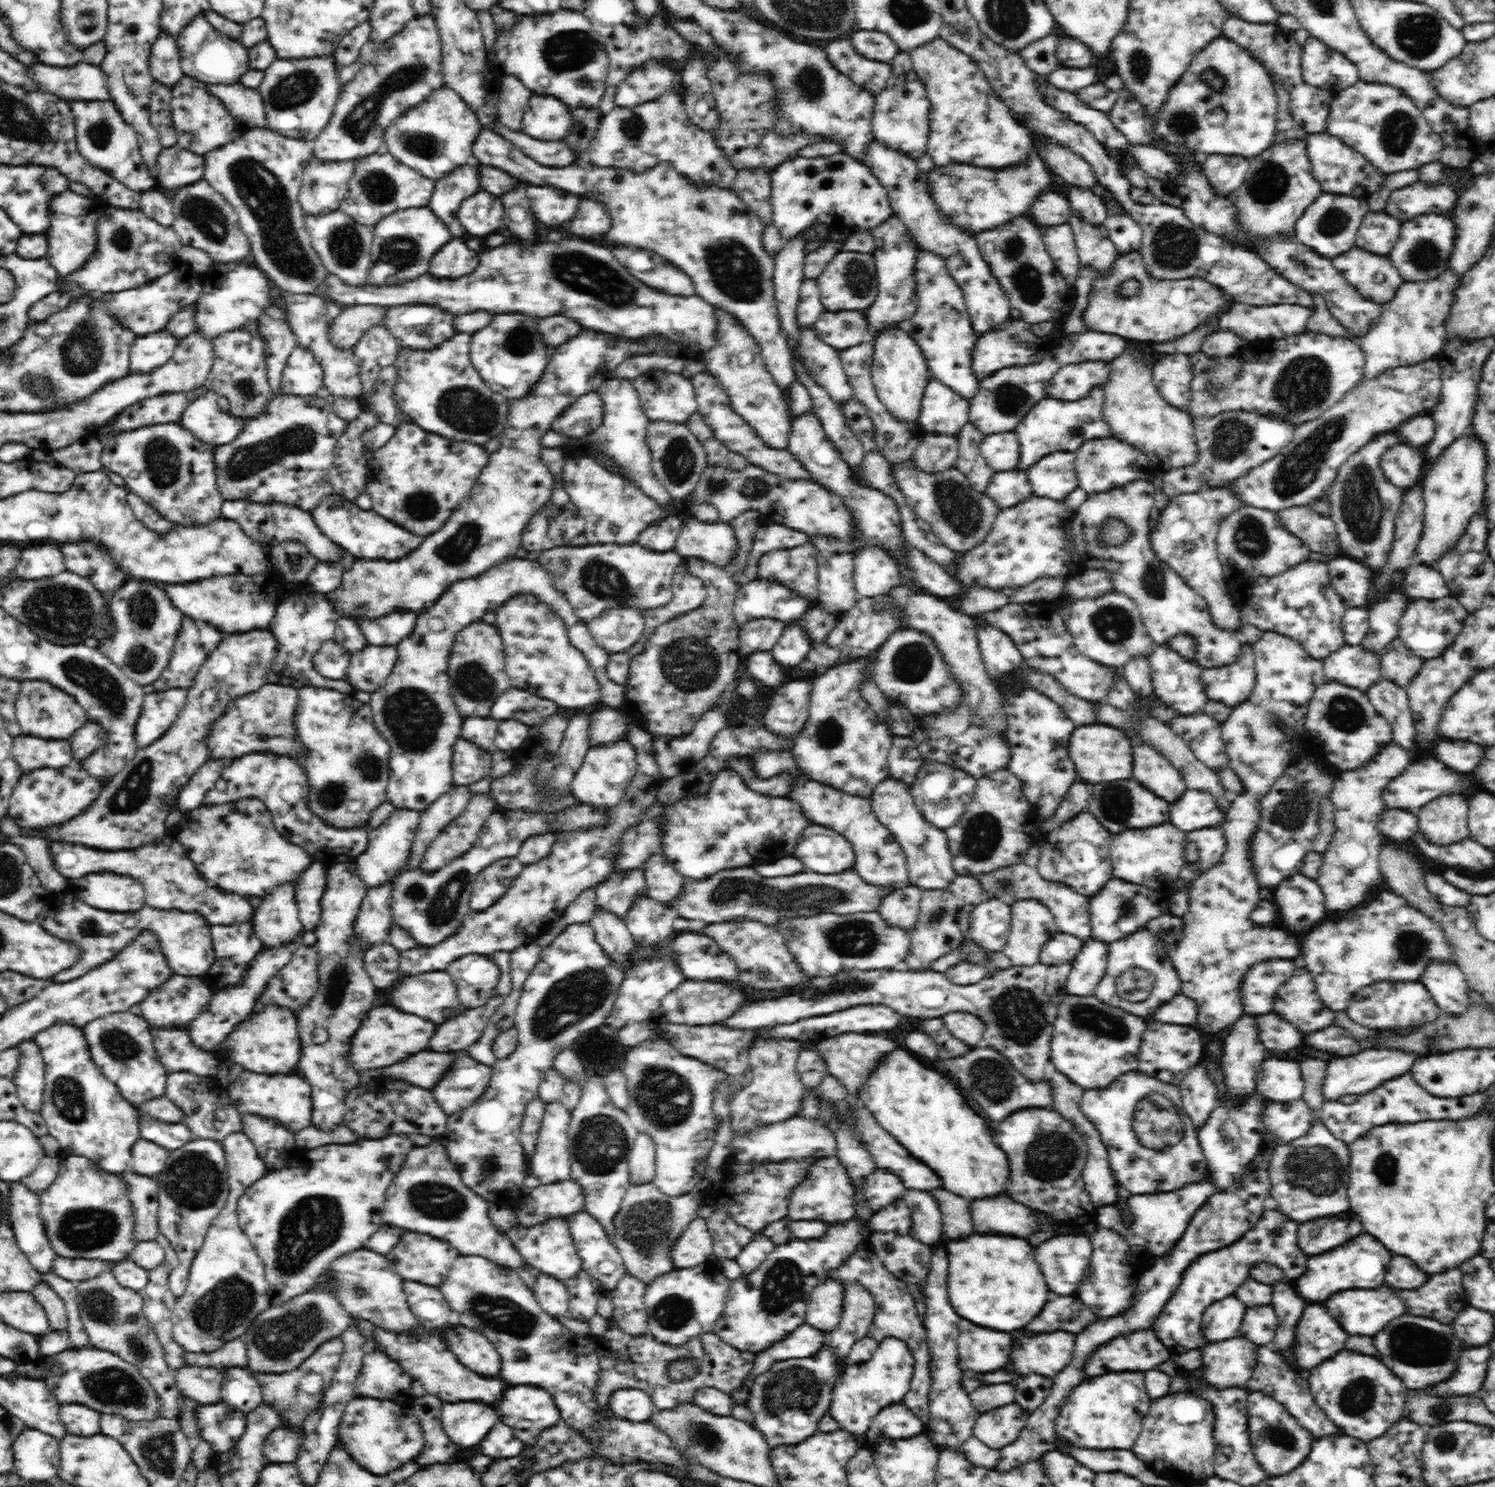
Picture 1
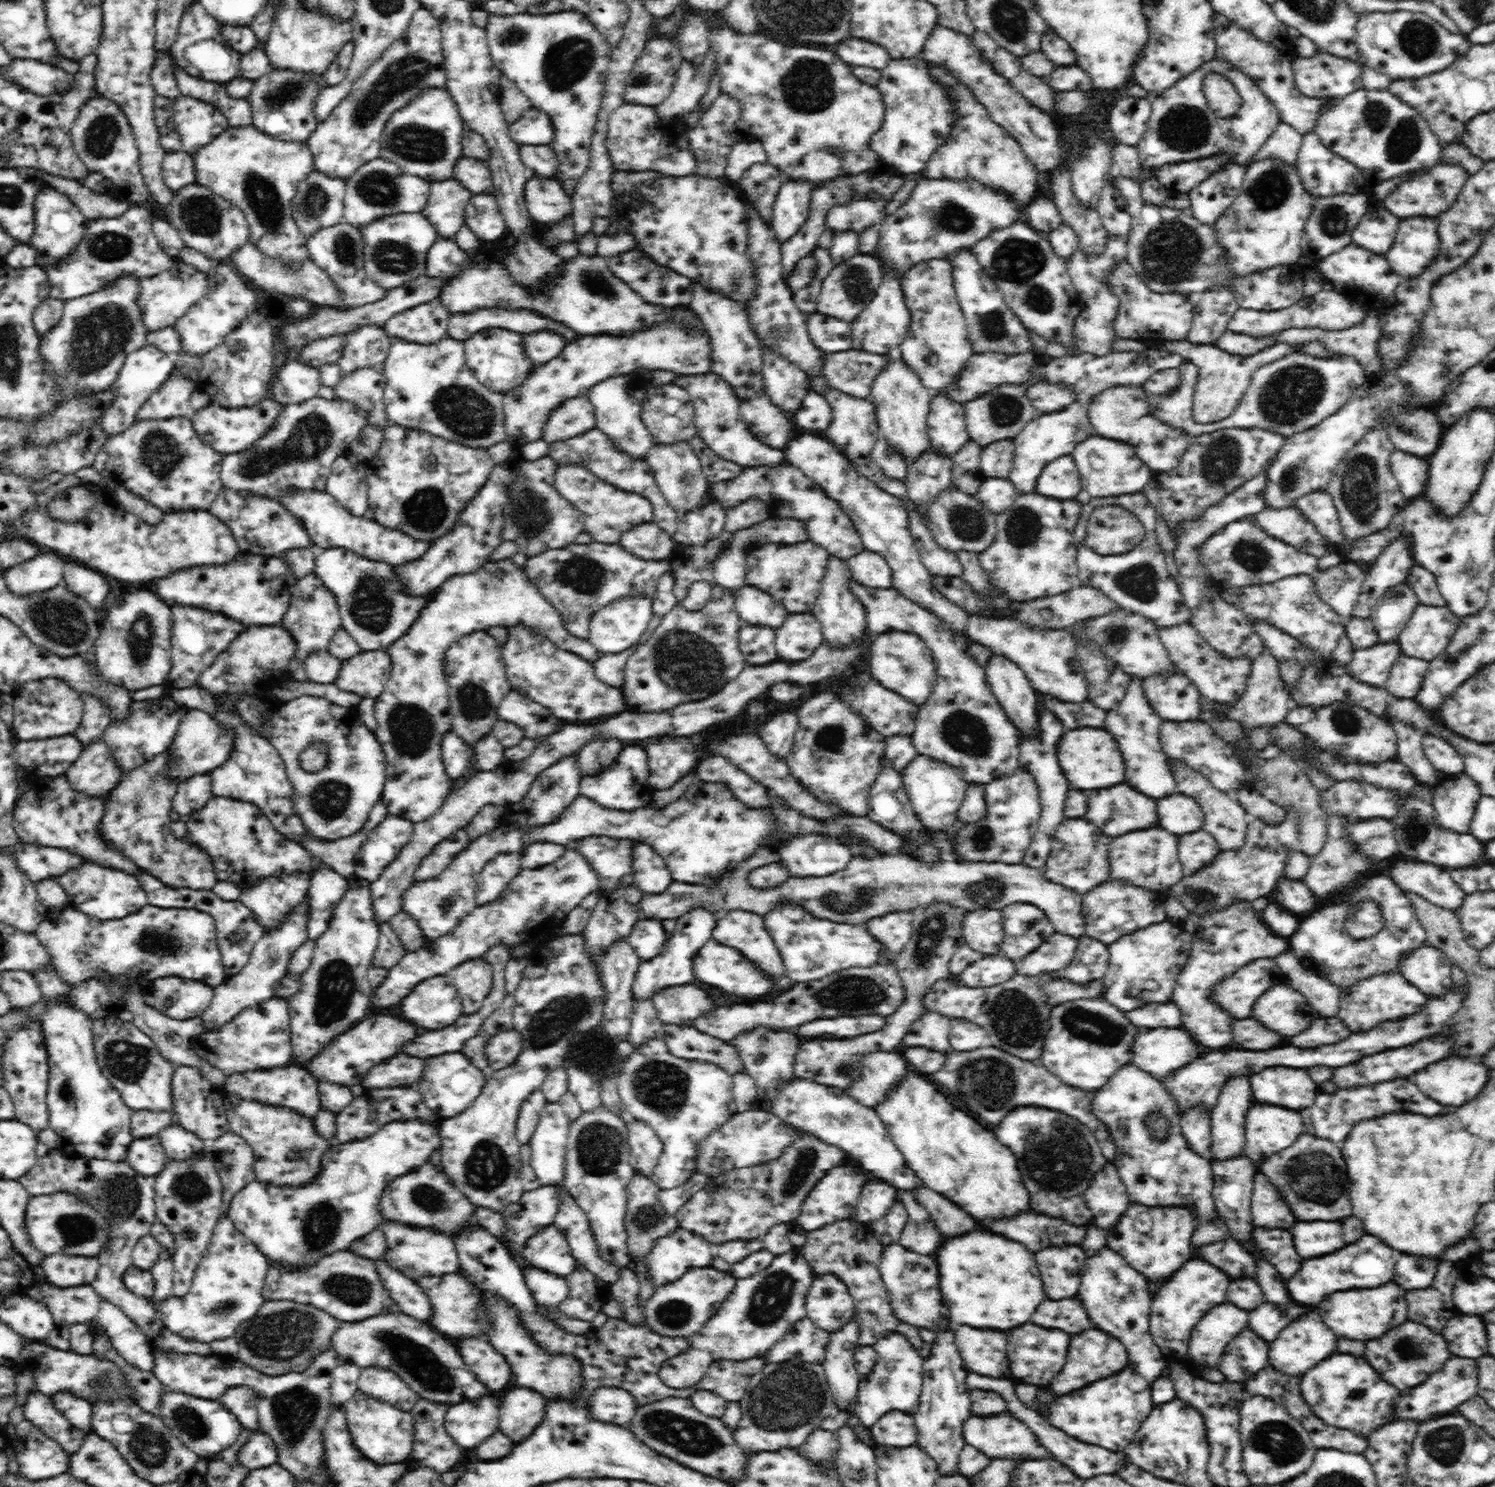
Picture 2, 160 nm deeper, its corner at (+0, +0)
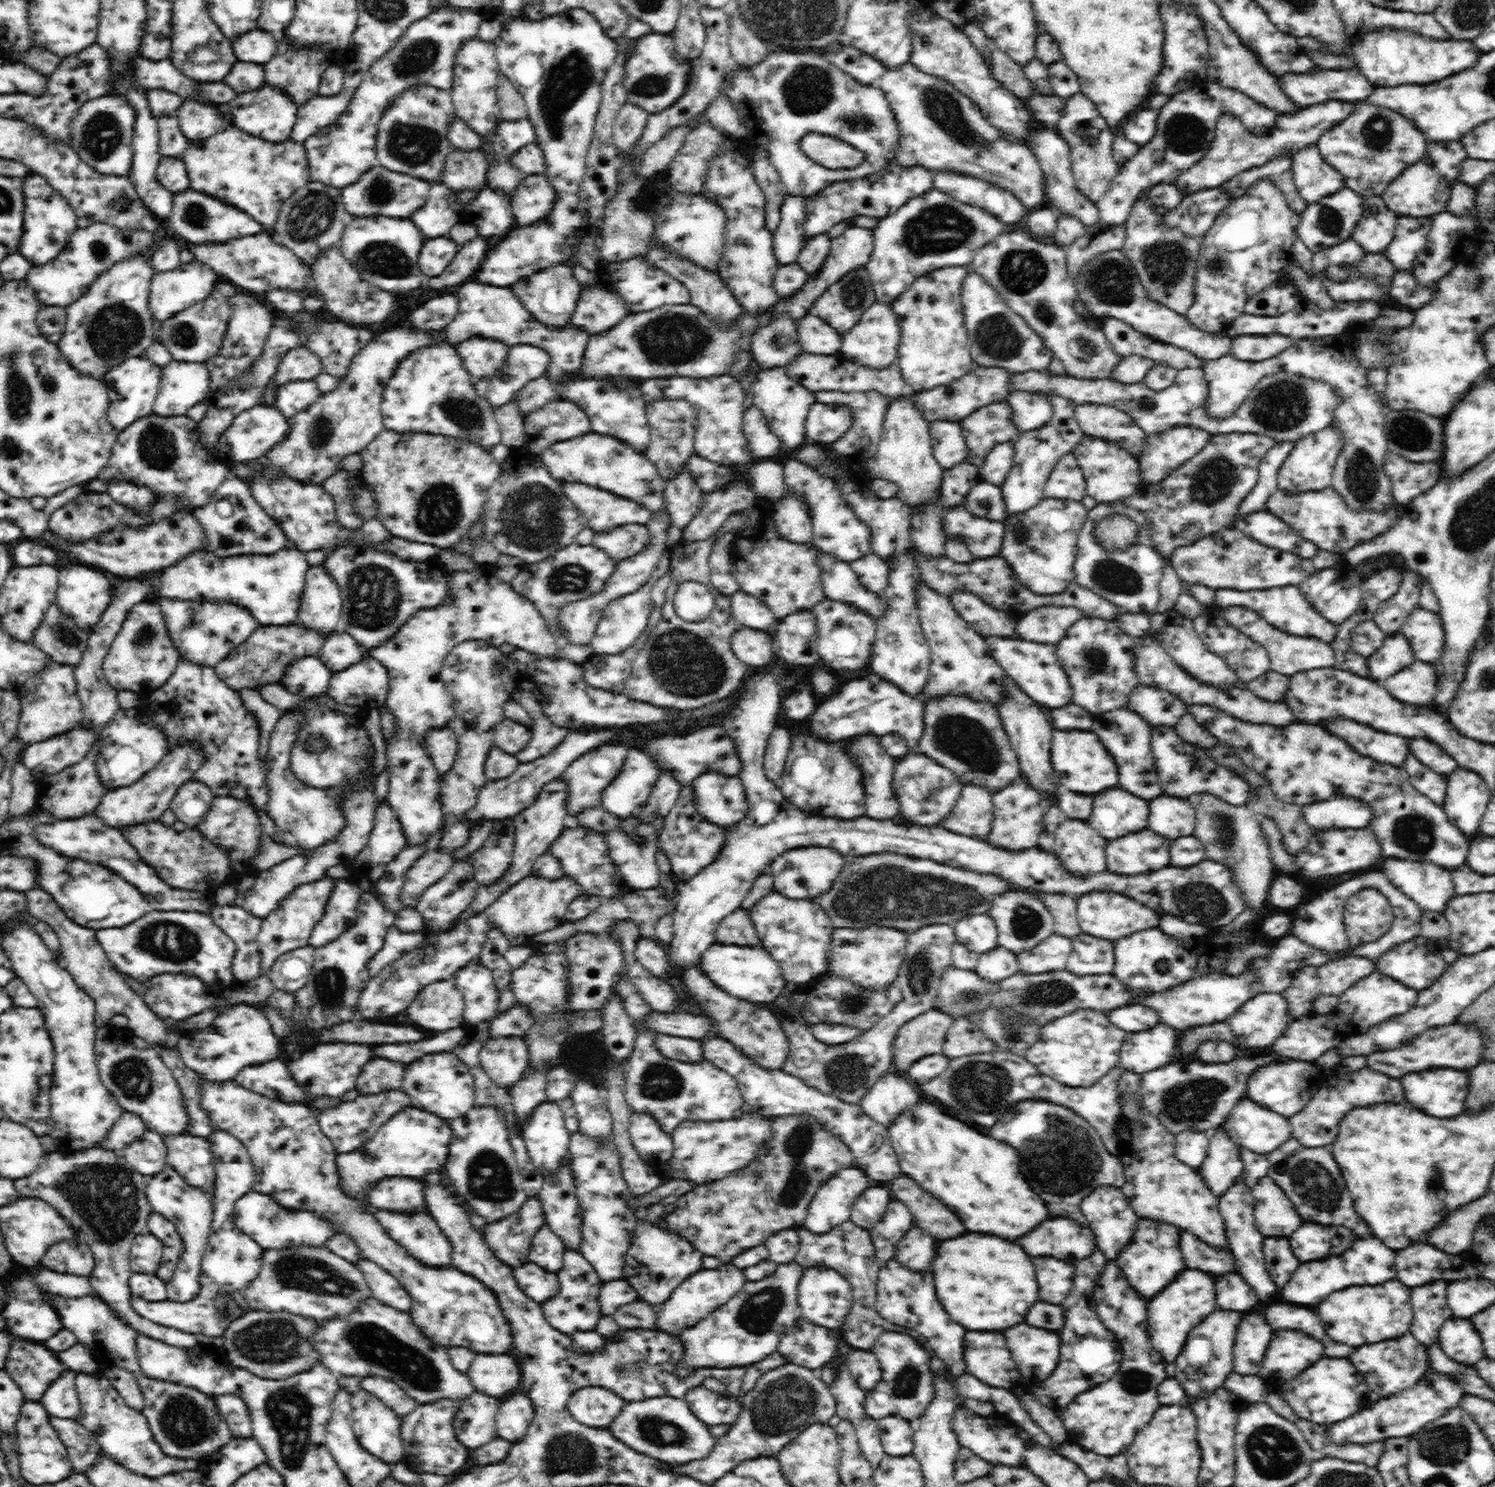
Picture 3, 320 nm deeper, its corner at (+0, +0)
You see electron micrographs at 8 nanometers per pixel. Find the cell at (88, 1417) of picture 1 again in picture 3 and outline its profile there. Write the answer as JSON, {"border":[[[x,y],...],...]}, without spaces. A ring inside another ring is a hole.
{"border":[[[62,1371],[56,1382],[52,1382],[41,1399],[41,1404],[56,1418],[75,1419],[80,1414],[80,1402],[75,1386],[77,1372]]]}

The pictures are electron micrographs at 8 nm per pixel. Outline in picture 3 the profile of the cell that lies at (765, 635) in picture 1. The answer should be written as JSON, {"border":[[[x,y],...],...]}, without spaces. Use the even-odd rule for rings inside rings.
{"border":[[[741,627],[731,637],[731,650],[749,666],[764,666],[774,658],[773,638],[763,630]]]}

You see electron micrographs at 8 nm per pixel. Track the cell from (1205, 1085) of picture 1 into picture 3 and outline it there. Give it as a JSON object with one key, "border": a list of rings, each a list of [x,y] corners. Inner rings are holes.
{"border":[[[1184,1131],[1178,1133],[1175,1137],[1176,1158],[1179,1158],[1186,1165],[1190,1165],[1196,1169],[1200,1168],[1209,1149],[1209,1133]]]}

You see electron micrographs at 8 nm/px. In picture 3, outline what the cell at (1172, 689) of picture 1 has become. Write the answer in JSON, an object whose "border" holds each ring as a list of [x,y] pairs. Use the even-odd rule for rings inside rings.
{"border":[[[1138,685],[1124,704],[1132,713],[1140,714],[1150,726],[1174,727],[1178,718],[1186,713],[1187,704],[1170,691]]]}

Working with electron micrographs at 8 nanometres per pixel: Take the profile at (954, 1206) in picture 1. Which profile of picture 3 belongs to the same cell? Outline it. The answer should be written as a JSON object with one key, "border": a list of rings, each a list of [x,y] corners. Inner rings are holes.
{"border":[[[906,1174],[896,1176],[894,1180],[883,1184],[893,1200],[904,1203],[914,1216],[914,1224],[938,1240],[960,1236],[962,1222],[928,1192],[922,1192],[917,1182]]]}

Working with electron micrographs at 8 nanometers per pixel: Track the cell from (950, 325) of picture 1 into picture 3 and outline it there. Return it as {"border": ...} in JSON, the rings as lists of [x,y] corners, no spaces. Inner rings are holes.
{"border":[[[961,266],[940,267],[916,280],[892,304],[900,324],[897,366],[909,392],[945,386],[974,370],[965,327],[961,286],[972,269]]]}

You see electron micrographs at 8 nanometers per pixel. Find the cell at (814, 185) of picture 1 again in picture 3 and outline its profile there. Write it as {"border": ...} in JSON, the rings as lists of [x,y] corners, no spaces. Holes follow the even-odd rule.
{"border":[[[788,195],[780,207],[779,227],[773,232],[773,251],[780,265],[797,262],[804,246],[803,224],[806,218],[805,198]]]}

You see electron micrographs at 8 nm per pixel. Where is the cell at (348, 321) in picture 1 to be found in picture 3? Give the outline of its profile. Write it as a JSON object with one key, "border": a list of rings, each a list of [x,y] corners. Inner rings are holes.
{"border":[[[296,347],[288,350],[279,363],[272,380],[274,385],[280,388],[290,381],[314,380],[322,373],[321,363],[314,353],[304,347]]]}

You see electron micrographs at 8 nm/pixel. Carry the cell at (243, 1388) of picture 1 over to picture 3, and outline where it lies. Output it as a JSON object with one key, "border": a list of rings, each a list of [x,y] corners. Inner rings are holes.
{"border":[[[234,1394],[221,1395],[215,1398],[218,1414],[228,1425],[232,1436],[250,1438],[252,1436],[252,1423],[246,1404]]]}

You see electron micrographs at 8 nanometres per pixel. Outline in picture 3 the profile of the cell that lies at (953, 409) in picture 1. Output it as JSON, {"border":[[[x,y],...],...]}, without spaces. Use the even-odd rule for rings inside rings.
{"border":[[[933,422],[929,426],[934,458],[944,469],[953,469],[967,459],[968,445],[959,422]]]}

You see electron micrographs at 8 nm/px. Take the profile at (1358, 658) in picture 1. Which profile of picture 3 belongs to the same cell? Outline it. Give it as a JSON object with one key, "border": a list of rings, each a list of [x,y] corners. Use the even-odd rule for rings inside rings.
{"border":[[[1400,632],[1387,634],[1380,650],[1372,653],[1367,659],[1368,673],[1374,681],[1383,681],[1399,670],[1416,662],[1412,647]]]}

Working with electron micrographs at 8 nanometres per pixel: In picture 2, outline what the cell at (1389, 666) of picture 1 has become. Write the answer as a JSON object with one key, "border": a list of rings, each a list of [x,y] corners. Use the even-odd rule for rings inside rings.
{"border":[[[1402,654],[1392,665],[1389,672],[1389,679],[1384,683],[1383,687],[1397,698],[1415,700],[1417,692],[1421,689],[1425,674],[1428,672],[1428,667],[1428,661]]]}

